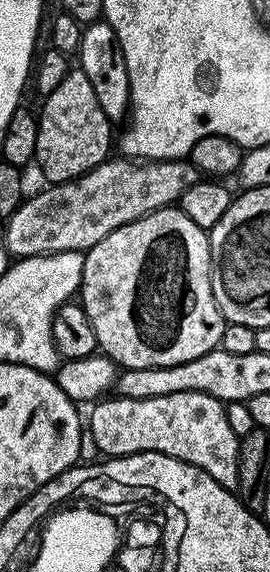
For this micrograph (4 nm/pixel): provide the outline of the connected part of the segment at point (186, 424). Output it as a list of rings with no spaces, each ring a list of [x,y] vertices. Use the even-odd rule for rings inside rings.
[[[174,392],[170,396],[154,396],[146,400],[108,396],[97,401],[92,408],[92,419],[89,422],[87,419],[86,426],[87,429],[91,430],[94,444],[101,455],[125,458],[127,454],[141,454],[157,450],[160,454],[177,458],[178,461],[191,466],[197,466],[202,472],[209,474],[218,484],[222,484],[222,488],[235,491],[238,484],[240,439],[230,428],[225,403],[221,402],[219,398],[202,392]]]

